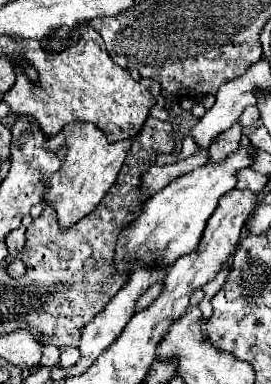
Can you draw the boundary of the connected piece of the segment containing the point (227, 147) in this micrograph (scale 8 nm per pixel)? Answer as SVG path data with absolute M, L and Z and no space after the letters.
M235 123L229 131L221 133L209 147L209 163L219 163L225 161L235 149L239 149L239 139L241 139L241 125Z

